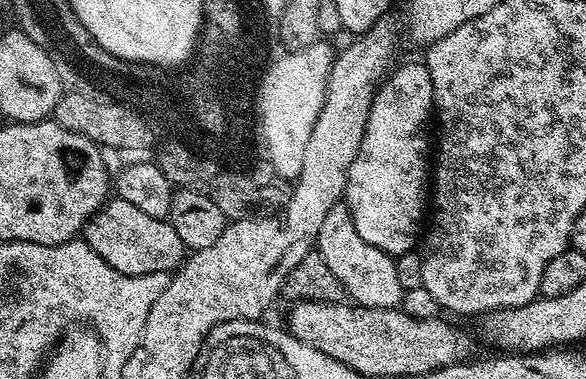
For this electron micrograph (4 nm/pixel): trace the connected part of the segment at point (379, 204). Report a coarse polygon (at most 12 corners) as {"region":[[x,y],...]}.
{"region":[[426,63],[375,92],[345,193],[394,257],[429,216],[435,106]]}

